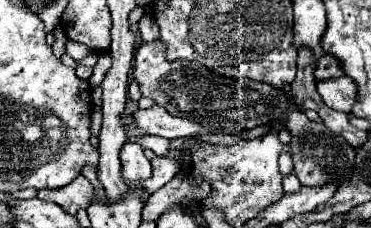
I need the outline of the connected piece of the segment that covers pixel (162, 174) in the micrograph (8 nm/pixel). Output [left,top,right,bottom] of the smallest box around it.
[141,157,179,195]

